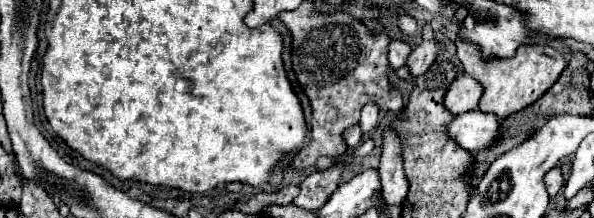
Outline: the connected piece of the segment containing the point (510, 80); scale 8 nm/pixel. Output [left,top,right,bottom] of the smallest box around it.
[456,41,566,119]

